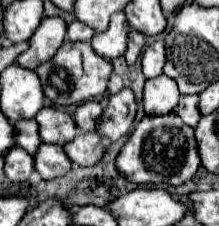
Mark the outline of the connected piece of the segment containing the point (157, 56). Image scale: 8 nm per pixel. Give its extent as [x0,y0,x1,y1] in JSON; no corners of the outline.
[141,39,165,79]

